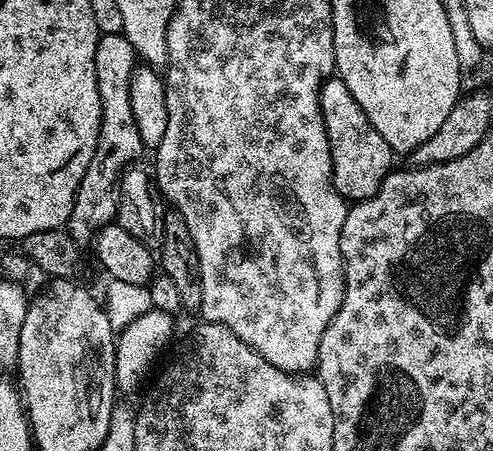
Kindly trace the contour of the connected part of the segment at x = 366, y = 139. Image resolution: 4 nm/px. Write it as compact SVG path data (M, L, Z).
M331 78L322 86L320 106L334 163L334 188L343 200L357 202L372 198L380 190L384 178L395 167L396 153L376 134L376 126L368 122L368 114L360 110L360 102L352 98L352 90L344 82Z

